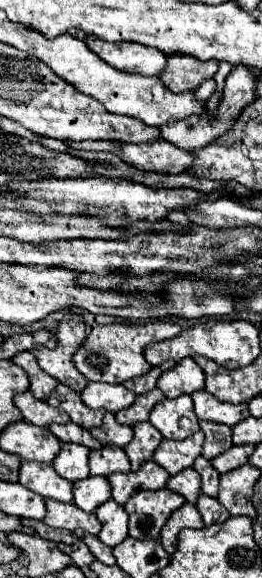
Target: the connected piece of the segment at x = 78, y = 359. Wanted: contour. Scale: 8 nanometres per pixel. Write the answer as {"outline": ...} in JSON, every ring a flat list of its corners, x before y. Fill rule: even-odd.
{"outline":[[152,322,152,324,104,324,94,326,86,336,82,348,74,352,72,362,78,372,92,382,108,382,122,384,130,378,146,374,152,366,144,358,144,346,150,342,160,342,166,338,174,338,180,334,180,326,174,322]]}

